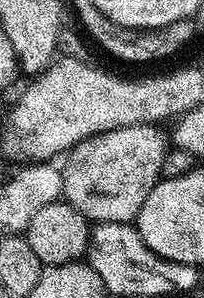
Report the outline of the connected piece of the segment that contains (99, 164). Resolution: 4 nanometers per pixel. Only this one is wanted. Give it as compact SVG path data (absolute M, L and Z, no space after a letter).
M137 124L107 132L95 132L93 136L79 142L70 149L65 157L66 168L61 169L65 203L83 212L91 222L128 224L137 221L140 206L144 206L144 198L148 198L158 181L163 179L162 167L168 151L168 136L165 136L162 130L157 124Z

